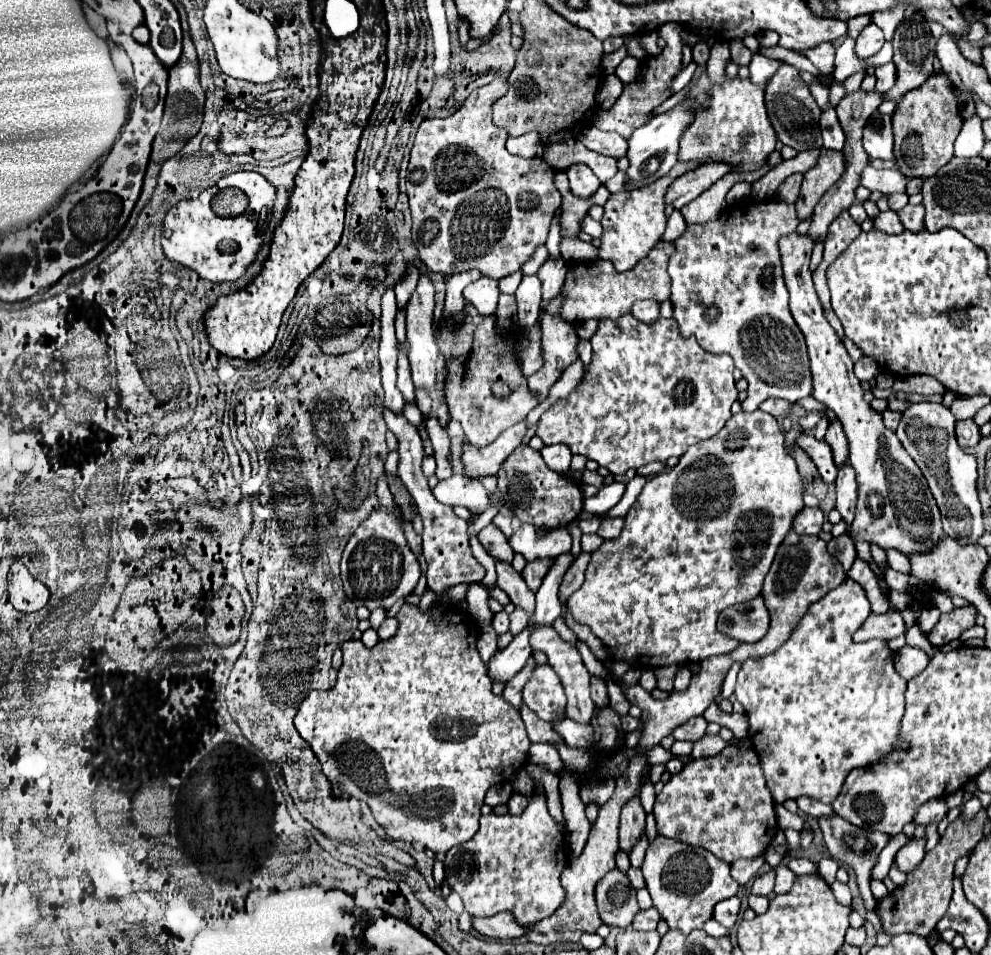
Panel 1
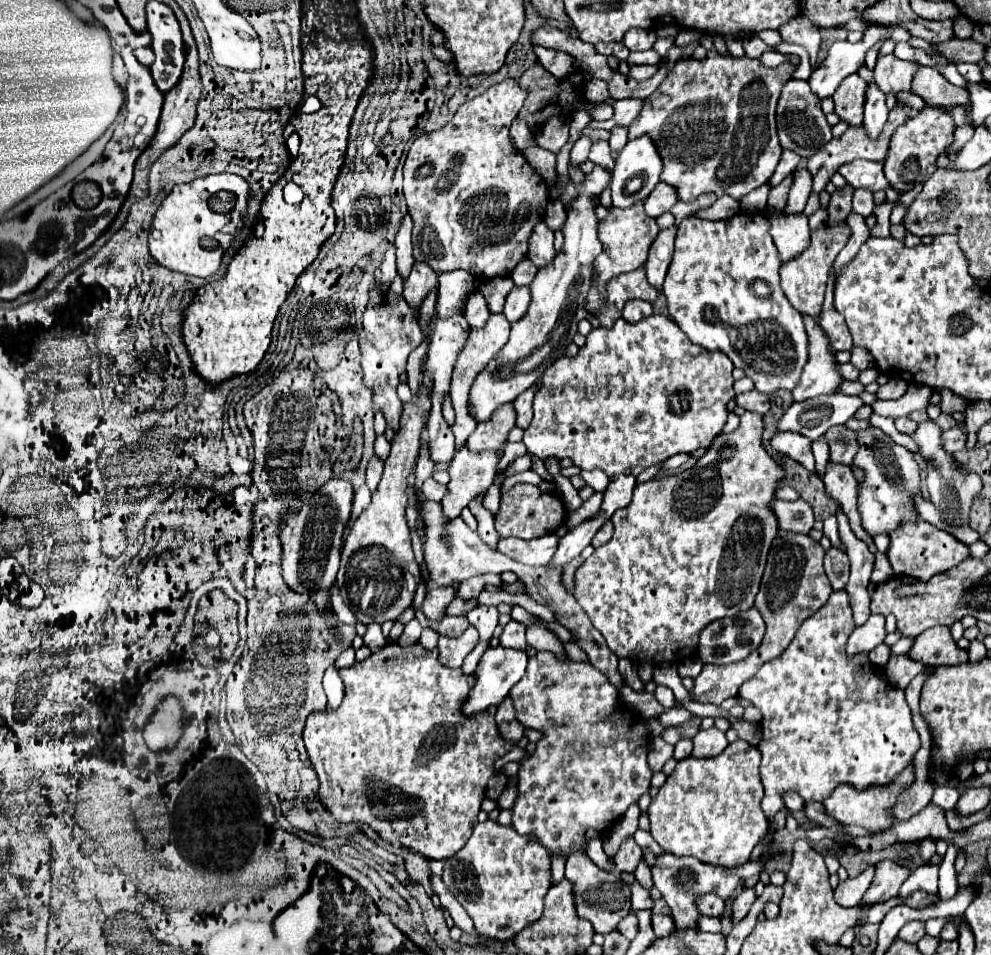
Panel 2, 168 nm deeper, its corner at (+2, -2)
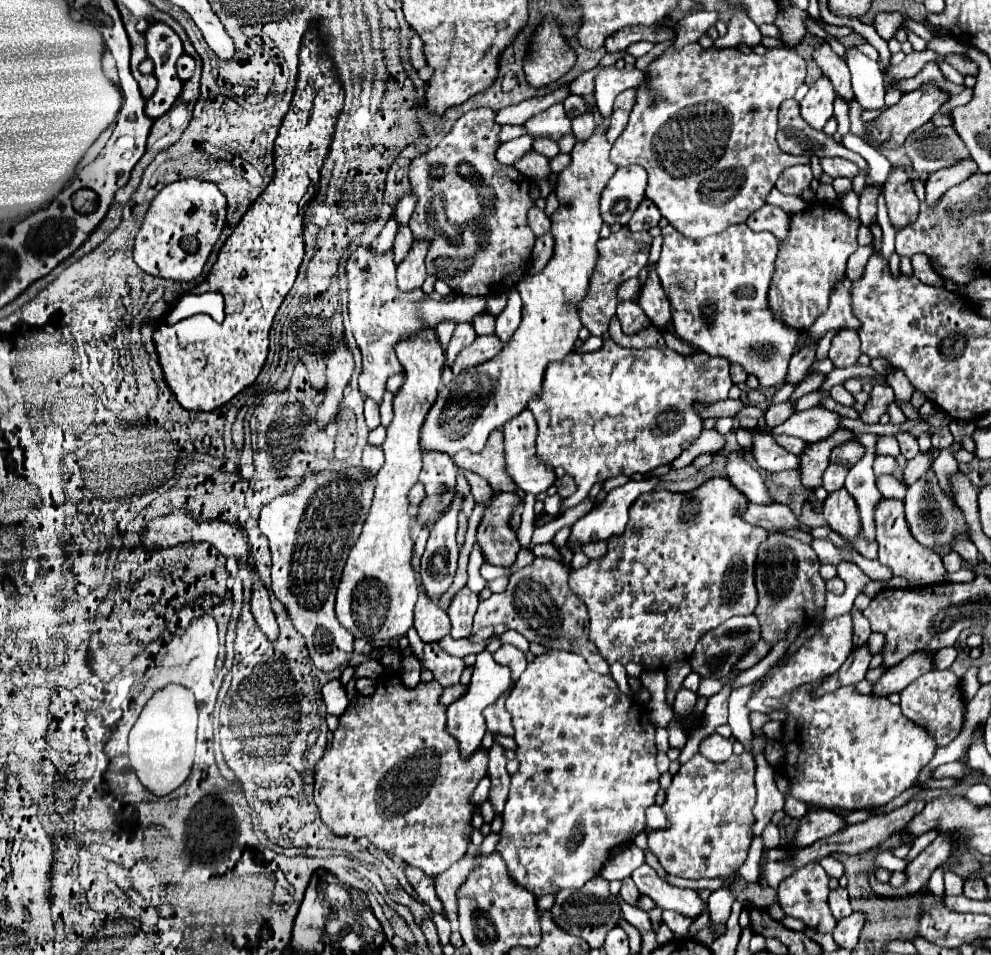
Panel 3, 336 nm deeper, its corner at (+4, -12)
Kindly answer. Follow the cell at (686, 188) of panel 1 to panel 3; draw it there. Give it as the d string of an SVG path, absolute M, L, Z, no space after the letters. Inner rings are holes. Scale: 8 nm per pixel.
M644 199L640 203L640 207L634 211L634 215L632 215L632 219L628 221L626 227L630 231L648 231L648 229L652 229L652 227L658 225L660 217L662 215L660 215L658 207L650 199Z

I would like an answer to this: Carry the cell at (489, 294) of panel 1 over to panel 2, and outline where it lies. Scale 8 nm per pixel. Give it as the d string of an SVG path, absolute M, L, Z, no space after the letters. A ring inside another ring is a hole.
M472 291L466 301L466 319L470 327L482 327L486 325L490 317L490 309L486 309L486 301L480 291Z

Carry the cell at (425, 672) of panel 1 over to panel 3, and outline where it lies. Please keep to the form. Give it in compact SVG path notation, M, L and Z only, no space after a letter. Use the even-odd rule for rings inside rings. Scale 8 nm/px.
M398 677L380 679L372 697L362 697L348 705L340 717L340 727L334 731L332 747L316 765L314 799L322 821L336 835L368 837L382 851L392 851L404 863L422 869L436 877L456 863L468 849L464 833L470 827L470 817L476 811L468 799L478 781L488 771L488 753L476 751L470 759L462 759L458 743L446 731L446 707L440 705L442 687L438 681L420 683L408 689Z

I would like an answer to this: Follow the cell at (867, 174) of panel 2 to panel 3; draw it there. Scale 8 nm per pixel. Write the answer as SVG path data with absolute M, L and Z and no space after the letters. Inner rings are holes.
M820 157L820 165L822 169L832 177L848 177L848 179L854 179L858 175L858 165L848 161L848 159L842 159L842 157Z

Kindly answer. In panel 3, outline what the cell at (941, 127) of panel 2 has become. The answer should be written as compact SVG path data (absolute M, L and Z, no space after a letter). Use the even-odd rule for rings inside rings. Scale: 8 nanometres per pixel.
M894 167L892 175L888 177L884 185L884 197L886 197L886 207L888 207L888 217L890 223L900 229L912 223L918 215L920 201L916 193L912 191L912 181L908 179L906 171L900 167Z

